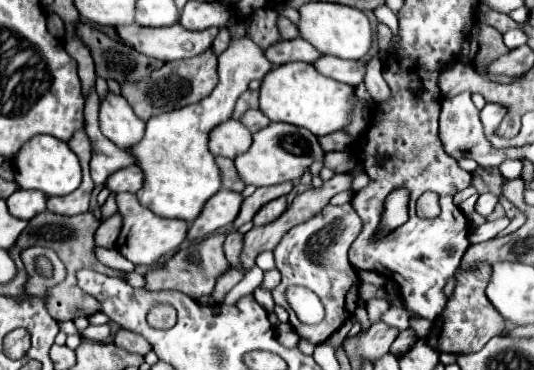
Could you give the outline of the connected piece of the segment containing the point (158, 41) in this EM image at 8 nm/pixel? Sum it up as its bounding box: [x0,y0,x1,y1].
[116,23,218,61]

